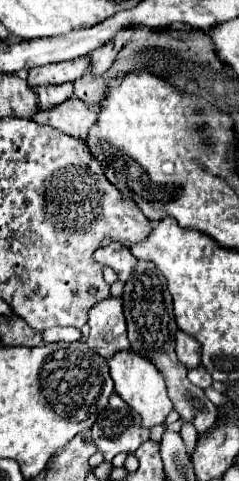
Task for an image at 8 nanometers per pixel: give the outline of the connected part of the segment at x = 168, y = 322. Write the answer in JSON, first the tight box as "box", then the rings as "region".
{"box":[122,261,218,433],"region":[[[138,261],[138,265],[134,267],[134,275],[126,281],[122,301],[124,301],[124,317],[126,317],[126,325],[128,325],[130,351],[140,357],[146,357],[148,361],[152,361],[158,367],[158,371],[162,373],[162,377],[166,381],[168,395],[174,403],[174,409],[180,413],[182,423],[192,423],[198,433],[208,431],[218,419],[218,409],[204,395],[204,391],[200,387],[196,387],[188,381],[188,377],[186,377],[188,369],[182,363],[178,363],[178,357],[176,357],[178,323],[176,323],[174,311],[172,311],[172,295],[166,287],[164,275],[154,267],[154,263]]]}

